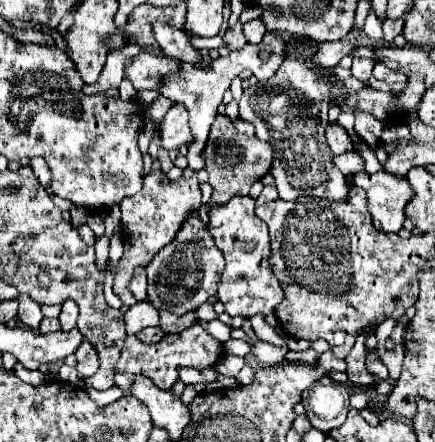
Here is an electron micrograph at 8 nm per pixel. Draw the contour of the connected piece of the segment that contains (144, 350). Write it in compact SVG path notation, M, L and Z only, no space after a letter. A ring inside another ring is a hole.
M193 325L181 333L165 335L159 343L147 345L141 343L137 337L127 337L121 357L115 365L115 387L121 387L125 395L131 393L133 381L137 375L149 377L159 389L171 389L179 381L179 369L193 367L193 369L207 369L213 367L219 361L219 355L223 351L223 345L213 339L201 325Z

